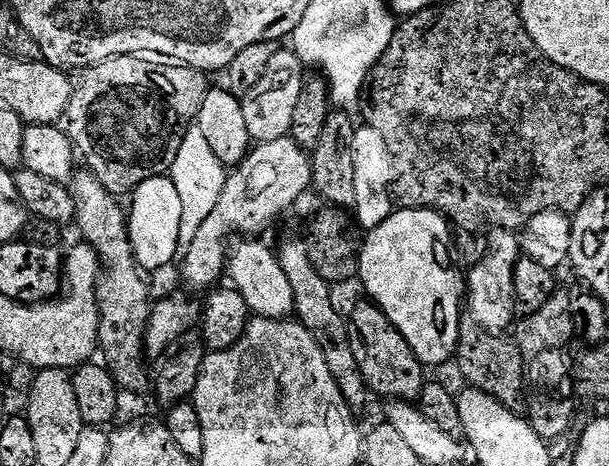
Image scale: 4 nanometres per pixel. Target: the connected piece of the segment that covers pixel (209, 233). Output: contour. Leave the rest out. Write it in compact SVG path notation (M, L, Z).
M290 136L281 138L280 140L272 140L255 145L250 153L239 166L233 167L226 175L226 183L220 198L216 203L216 208L212 210L212 214L200 226L196 238L187 245L184 250L182 262L182 278L194 290L207 291L219 285L218 277L223 277L224 271L228 266L228 245L226 241L230 238L230 233L242 234L238 236L258 236L265 226L270 226L285 210L290 210L302 198L305 190L311 189L314 177L312 176L312 168L310 163L311 155L303 150L300 144L294 142Z

